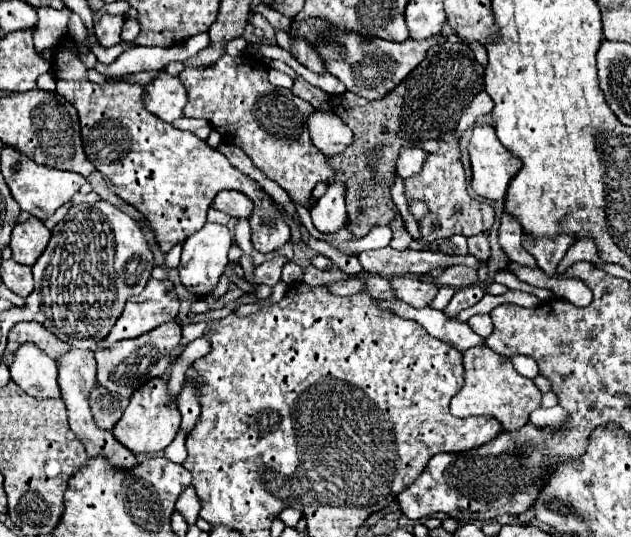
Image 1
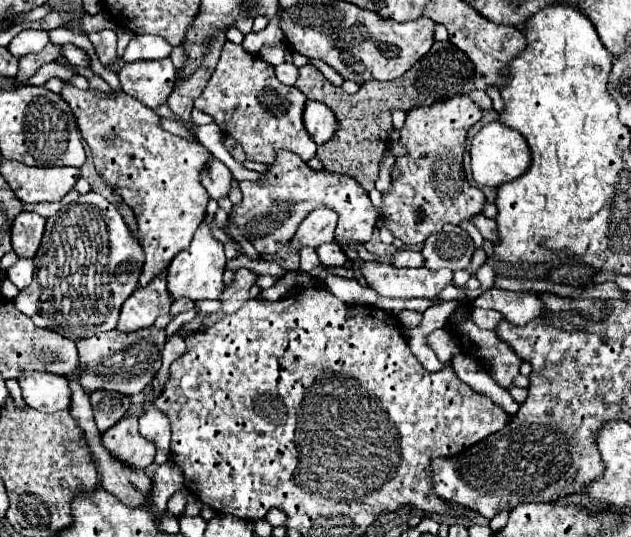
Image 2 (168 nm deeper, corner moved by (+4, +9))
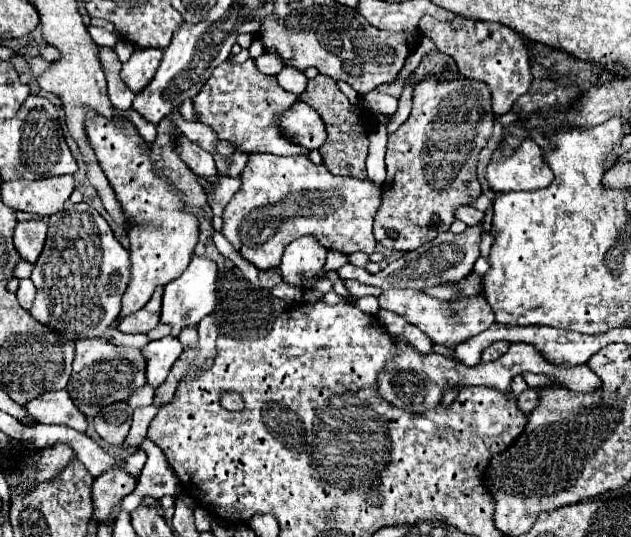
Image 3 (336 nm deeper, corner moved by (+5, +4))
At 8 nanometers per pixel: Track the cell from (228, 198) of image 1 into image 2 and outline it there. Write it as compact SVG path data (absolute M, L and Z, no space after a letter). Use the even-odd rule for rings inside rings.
M212 157L210 165L206 165L206 169L202 169L200 181L212 199L220 199L220 197L228 195L228 191L230 191L232 173L228 171L228 167L222 161Z

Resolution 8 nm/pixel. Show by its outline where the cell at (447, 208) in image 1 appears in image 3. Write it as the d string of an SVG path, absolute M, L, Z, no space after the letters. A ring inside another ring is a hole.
M425 78L413 90L413 110L399 130L389 138L387 146L387 180L383 200L375 216L373 234L385 248L411 252L431 242L439 232L447 232L455 220L459 206L469 206L481 196L481 184L475 174L477 156L493 132L491 96L485 84L459 78L453 82L437 82L437 78Z

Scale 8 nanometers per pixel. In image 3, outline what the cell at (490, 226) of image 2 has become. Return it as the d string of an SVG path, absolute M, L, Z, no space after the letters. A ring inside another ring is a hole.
M461 206L461 210L457 210L457 218L463 220L467 226L477 226L485 218L485 214L475 210L475 208L471 208L471 206Z

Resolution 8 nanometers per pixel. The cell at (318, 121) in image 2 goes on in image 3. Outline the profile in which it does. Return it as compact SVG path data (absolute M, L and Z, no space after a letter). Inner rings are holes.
M299 100L281 116L281 130L291 142L297 142L309 150L321 148L321 144L327 140L325 124L319 112Z

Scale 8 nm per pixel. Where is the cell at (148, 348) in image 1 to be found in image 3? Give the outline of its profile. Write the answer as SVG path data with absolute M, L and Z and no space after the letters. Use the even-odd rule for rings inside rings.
M103 338L77 340L75 348L77 348L77 352L75 352L73 372L69 378L67 392L73 400L73 404L85 416L93 418L103 406L117 402L117 400L129 400L133 390L143 388L147 384L147 380L145 380L147 360L143 358L141 350L125 348L125 346L113 344L111 340L103 340Z

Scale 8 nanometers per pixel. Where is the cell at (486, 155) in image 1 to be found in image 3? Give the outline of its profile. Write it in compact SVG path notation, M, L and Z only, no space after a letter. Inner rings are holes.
M525 138L509 156L503 150L493 150L485 168L485 180L495 192L527 192L547 188L553 172L541 162L541 148Z

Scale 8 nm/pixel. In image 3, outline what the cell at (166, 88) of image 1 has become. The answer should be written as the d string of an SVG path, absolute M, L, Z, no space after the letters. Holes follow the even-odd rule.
M145 48L131 54L131 58L123 64L121 80L127 84L127 88L133 94L139 94L155 76L159 62L163 58L163 52L157 48Z

